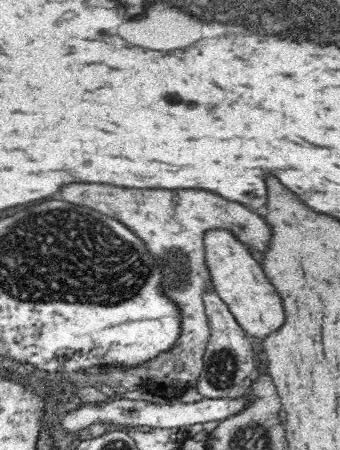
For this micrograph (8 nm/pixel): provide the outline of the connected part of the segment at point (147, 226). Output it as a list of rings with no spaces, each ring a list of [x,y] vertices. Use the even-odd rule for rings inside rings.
[[[72,183],[64,185],[60,189],[60,199],[84,207],[92,207],[96,211],[110,217],[118,217],[128,229],[132,229],[150,249],[152,259],[162,267],[164,271],[164,283],[162,289],[170,299],[174,299],[182,311],[182,335],[178,339],[178,345],[174,349],[180,349],[180,353],[172,355],[168,353],[166,359],[160,361],[160,367],[152,369],[150,363],[146,363],[148,377],[144,383],[153,389],[158,395],[178,396],[183,391],[188,391],[196,385],[203,368],[203,355],[210,337],[210,327],[204,315],[204,303],[202,293],[204,287],[210,287],[210,272],[205,264],[204,243],[202,235],[208,229],[224,227],[230,229],[238,241],[248,245],[254,251],[264,251],[268,247],[270,239],[270,227],[262,221],[262,217],[254,215],[240,203],[224,201],[224,197],[216,193],[204,193],[200,189],[116,189],[112,185],[96,185],[96,183]],[[174,361],[182,361],[184,367],[174,369]]]

